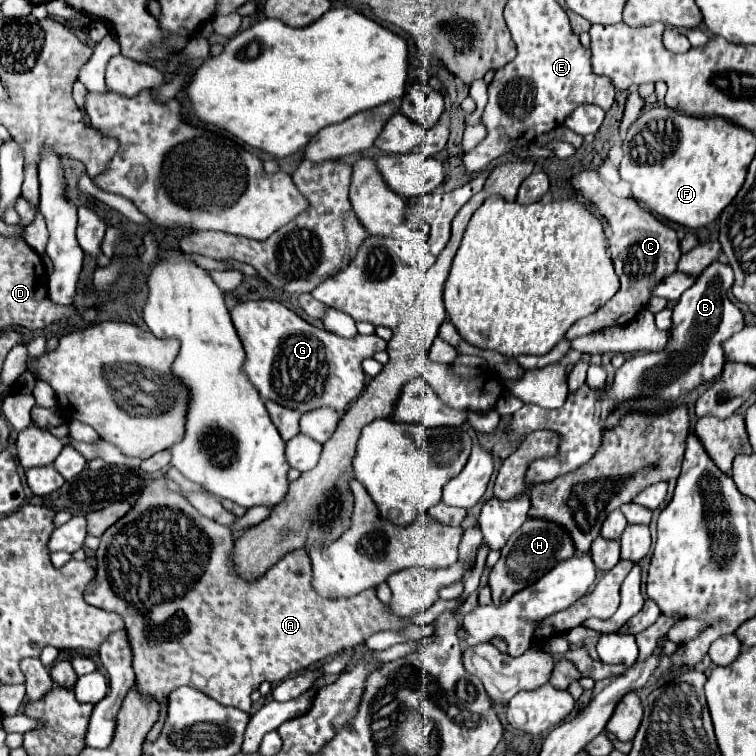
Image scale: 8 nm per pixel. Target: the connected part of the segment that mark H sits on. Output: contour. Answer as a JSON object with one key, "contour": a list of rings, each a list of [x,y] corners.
{"contour":[[[528,518],[516,534],[508,540],[508,544],[502,550],[500,560],[490,570],[488,586],[492,588],[492,600],[496,604],[506,602],[512,594],[522,590],[522,586],[528,586],[530,582],[536,582],[542,574],[552,570],[556,564],[560,564],[566,558],[572,558],[576,554],[574,542],[568,534],[568,530],[556,522],[542,520],[542,518]]]}

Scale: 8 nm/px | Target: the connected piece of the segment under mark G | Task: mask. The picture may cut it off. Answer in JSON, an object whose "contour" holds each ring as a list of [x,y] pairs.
{"contour":[[[274,300],[242,302],[230,310],[230,316],[246,352],[244,372],[248,380],[262,398],[300,410],[302,414],[320,406],[332,406],[334,410],[346,412],[364,390],[364,370],[360,362],[386,350],[386,342],[376,334],[358,334],[350,340],[340,338],[308,324]]]}

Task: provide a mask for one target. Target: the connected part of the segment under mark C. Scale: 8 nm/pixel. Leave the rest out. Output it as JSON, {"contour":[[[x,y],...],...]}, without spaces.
{"contour":[[[594,170],[580,172],[578,176],[574,176],[570,180],[570,184],[574,186],[574,190],[582,192],[584,198],[594,202],[598,206],[600,214],[608,220],[608,224],[612,228],[608,252],[614,260],[614,268],[616,268],[616,274],[618,274],[622,286],[616,292],[616,296],[612,300],[608,300],[600,310],[596,310],[594,314],[572,324],[570,330],[566,332],[568,340],[578,338],[578,336],[586,336],[586,334],[602,330],[602,328],[614,328],[614,326],[624,326],[624,324],[632,322],[634,316],[648,306],[648,300],[650,300],[656,284],[662,278],[666,278],[668,274],[676,272],[676,264],[682,256],[676,232],[670,226],[660,224],[650,212],[640,208],[636,200],[614,196],[608,190],[608,186],[604,184],[604,180]]]}

